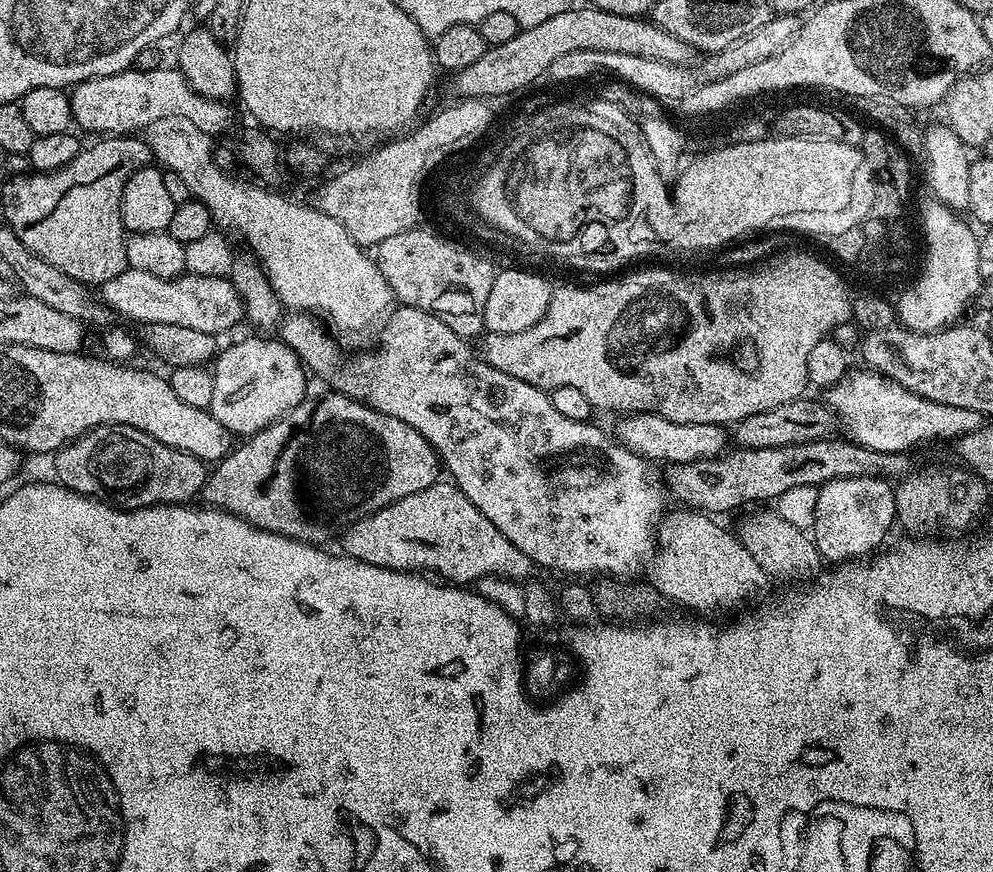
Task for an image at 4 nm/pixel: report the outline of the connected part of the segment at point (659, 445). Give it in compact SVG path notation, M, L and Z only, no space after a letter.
M634 412L623 417L614 436L632 452L650 462L668 460L669 465L689 464L695 460L714 460L725 451L730 436L719 424L691 424L690 422L670 422L656 412Z

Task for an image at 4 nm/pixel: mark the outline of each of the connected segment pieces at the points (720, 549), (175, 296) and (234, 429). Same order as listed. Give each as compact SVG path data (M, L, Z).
M682 510L684 512L669 511L667 515L661 519L658 525L658 547L650 561L650 567L647 569L647 579L652 579L652 584L664 596L669 596L676 604L681 604L684 608L693 608L693 613L708 614L704 612L728 612L731 608L740 608L747 600L755 598L759 592L764 592L770 583L770 577L767 572L762 570L762 566L758 566L758 562L754 562L754 558L750 554L750 550L746 550L746 546L742 546L739 535L735 531L727 532L722 525L719 524L719 519L713 518L711 515L705 514L699 510Z
M128 267L118 278L99 285L99 299L111 308L117 317L136 320L137 325L154 322L170 322L174 326L190 326L190 330L202 330L202 334L219 337L236 323L245 319L244 306L235 286L223 276L193 276L185 274L175 280L146 274L146 270Z
M252 334L249 340L240 340L223 352L215 357L216 368L211 369L214 398L210 411L223 428L237 437L247 438L262 431L305 400L305 365L283 340Z

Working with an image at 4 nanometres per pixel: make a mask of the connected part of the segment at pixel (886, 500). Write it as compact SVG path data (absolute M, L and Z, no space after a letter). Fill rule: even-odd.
M879 476L838 478L818 487L818 506L814 506L810 535L821 557L837 565L875 553L897 520L896 490L887 479Z

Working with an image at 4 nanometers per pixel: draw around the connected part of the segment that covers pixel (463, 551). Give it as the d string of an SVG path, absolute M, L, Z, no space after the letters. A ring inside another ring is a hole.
M444 483L426 486L418 494L406 494L406 498L344 529L338 537L338 543L344 547L341 548L343 555L399 572L435 574L453 586L468 586L471 580L480 580L483 576L483 580L497 576L527 581L534 571L532 561L508 541L506 534L455 483Z

